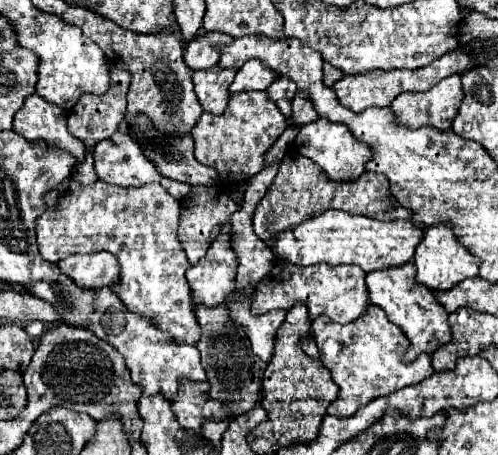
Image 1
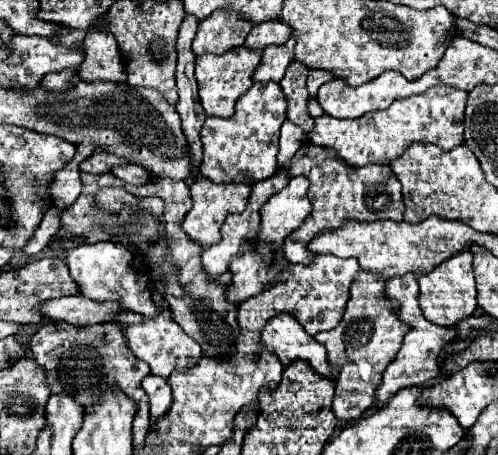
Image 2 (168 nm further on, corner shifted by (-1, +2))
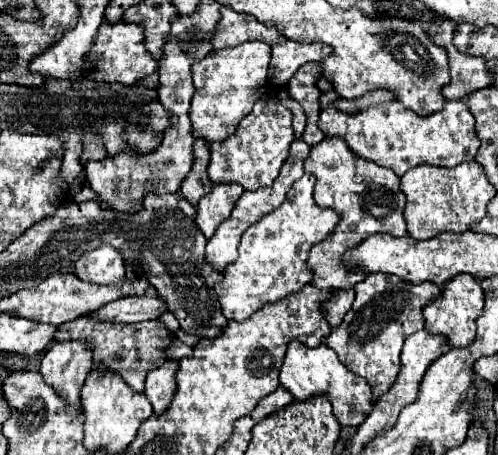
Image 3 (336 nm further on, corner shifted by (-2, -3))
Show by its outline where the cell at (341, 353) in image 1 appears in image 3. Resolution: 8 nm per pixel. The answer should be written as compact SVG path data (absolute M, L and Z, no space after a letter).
M370 273L364 281L354 285L354 291L356 299L352 309L346 313L344 321L322 339L322 343L334 349L338 359L350 371L366 379L366 383L372 387L374 399L378 399L378 395L388 391L394 383L400 369L402 345L406 337L424 327L422 309L434 299L434 295L440 295L440 287L434 283L412 285L396 275Z

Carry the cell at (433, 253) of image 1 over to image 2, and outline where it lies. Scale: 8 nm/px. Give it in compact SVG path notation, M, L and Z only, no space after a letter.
M461 252L439 264L429 274L419 276L419 304L427 320L431 320L437 326L457 326L461 320L469 318L477 310L477 290L475 290L475 278L473 278L473 266L471 266L473 254Z

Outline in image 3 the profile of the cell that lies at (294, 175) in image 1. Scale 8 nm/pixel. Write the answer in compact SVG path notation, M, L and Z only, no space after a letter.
M324 139L322 143L314 145L304 161L304 171L316 177L314 201L320 207L328 207L340 215L340 221L334 227L332 235L312 245L310 249L310 255L306 259L310 271L314 273L310 283L314 287L350 289L356 281L364 279L366 273L346 271L346 267L340 263L340 255L348 247L354 247L374 233L390 233L396 237L406 235L406 223L402 217L406 197L400 191L400 177L376 163L368 163L366 159L352 155L348 147L340 143L340 139Z

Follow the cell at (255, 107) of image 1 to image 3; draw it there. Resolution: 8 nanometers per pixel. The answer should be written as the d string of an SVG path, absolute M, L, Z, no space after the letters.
M266 95L258 99L252 111L240 121L236 131L222 143L210 143L210 165L208 177L212 183L238 183L244 189L258 189L272 185L282 163L288 157L290 143L294 141L290 109L282 105L276 95Z

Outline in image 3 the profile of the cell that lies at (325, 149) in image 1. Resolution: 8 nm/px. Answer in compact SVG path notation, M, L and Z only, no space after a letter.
M460 99L444 101L442 111L430 115L416 115L400 101L392 101L384 107L368 107L356 115L344 115L330 105L320 111L318 127L326 137L344 139L354 155L392 169L398 177L420 163L456 167L462 161L472 161L480 147L474 131L474 117Z

